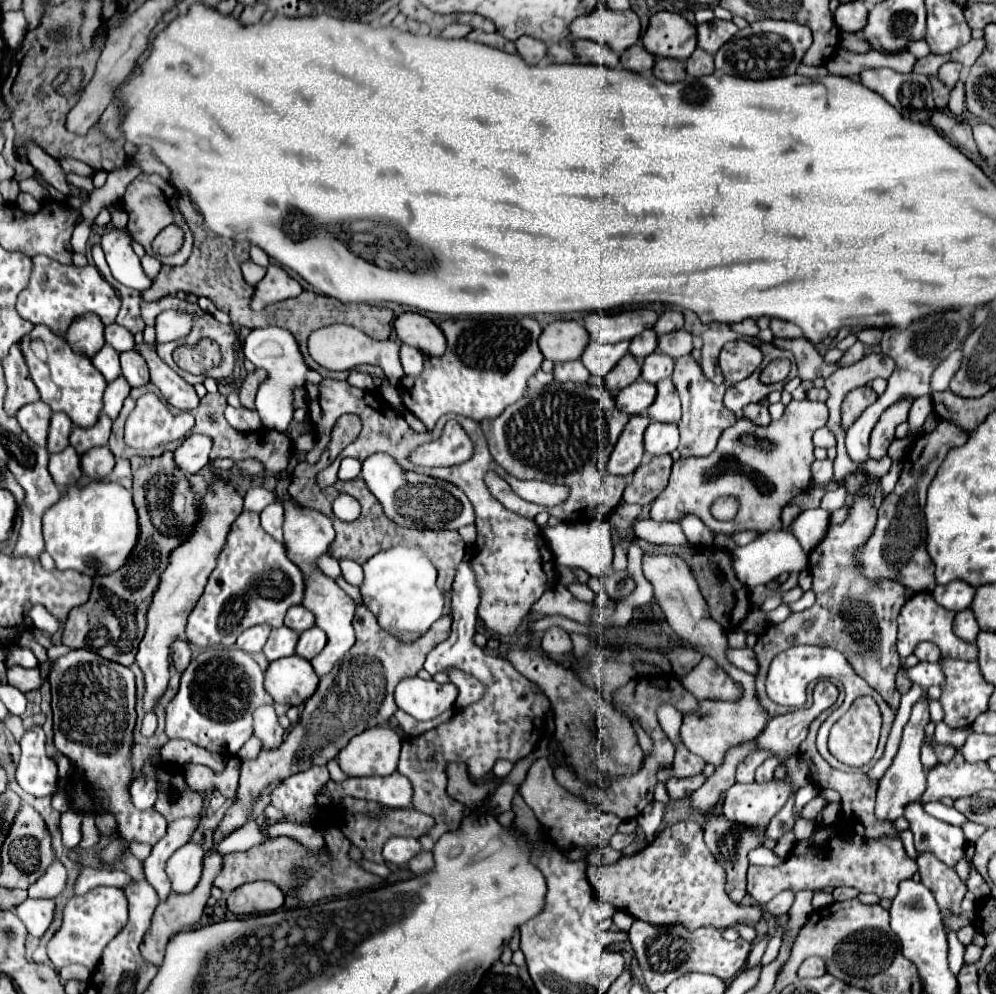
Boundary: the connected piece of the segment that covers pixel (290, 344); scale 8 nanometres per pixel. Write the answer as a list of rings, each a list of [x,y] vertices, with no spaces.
[[[278,326],[256,328],[246,336],[242,352],[256,368],[266,370],[268,374],[266,382],[262,382],[256,394],[256,412],[262,418],[262,424],[266,428],[284,432],[294,416],[294,390],[304,388],[306,374],[310,372],[310,368],[306,368],[306,362],[302,358],[296,338],[288,330]]]

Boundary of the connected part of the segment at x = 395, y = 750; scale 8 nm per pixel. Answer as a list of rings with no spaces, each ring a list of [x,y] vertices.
[[[392,728],[364,730],[340,750],[338,764],[348,776],[390,776],[398,766],[400,742]]]

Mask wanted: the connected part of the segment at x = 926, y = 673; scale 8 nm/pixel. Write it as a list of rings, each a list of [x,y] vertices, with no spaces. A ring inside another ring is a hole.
[[[920,662],[918,666],[908,670],[908,676],[914,684],[922,686],[924,690],[928,690],[930,686],[942,686],[942,682],[944,682],[940,662]]]

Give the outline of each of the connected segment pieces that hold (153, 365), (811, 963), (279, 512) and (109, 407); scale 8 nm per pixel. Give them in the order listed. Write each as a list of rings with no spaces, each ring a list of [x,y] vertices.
[[[142,342],[140,354],[148,362],[150,382],[164,394],[168,404],[172,404],[178,410],[192,410],[198,406],[200,398],[196,396],[194,386],[187,383],[160,359],[156,346],[151,347]]]
[[[818,956],[806,958],[798,968],[798,978],[818,978],[822,974],[826,974],[826,966],[824,960]]]
[[[272,502],[268,504],[262,512],[260,512],[260,520],[262,520],[262,528],[274,536],[278,542],[282,542],[282,522],[284,522],[284,510],[280,502]]]
[[[118,376],[114,382],[110,382],[104,392],[104,414],[116,420],[122,410],[122,402],[128,394],[130,394],[130,384],[126,382],[126,378]]]

